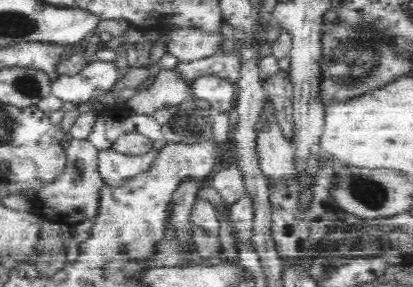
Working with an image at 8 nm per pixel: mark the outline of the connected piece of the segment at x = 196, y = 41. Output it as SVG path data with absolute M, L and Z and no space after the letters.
M177 28L168 33L165 52L177 57L178 61L195 61L217 53L222 41L221 37L201 32L199 29Z

